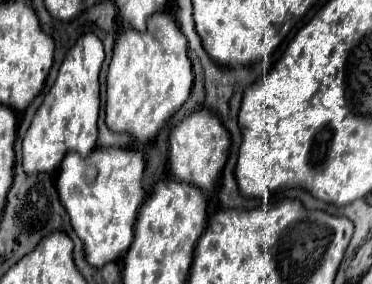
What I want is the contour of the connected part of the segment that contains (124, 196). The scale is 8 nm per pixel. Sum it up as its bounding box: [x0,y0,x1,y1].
[56,148,144,268]

